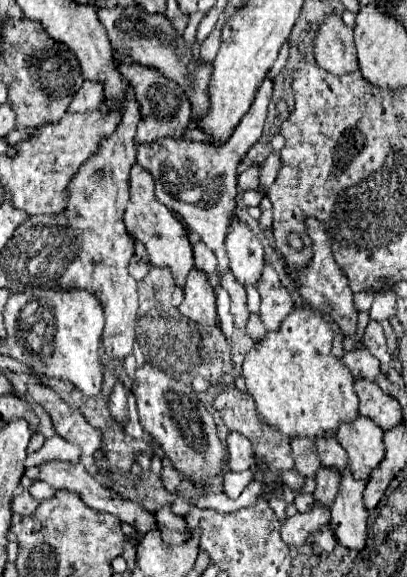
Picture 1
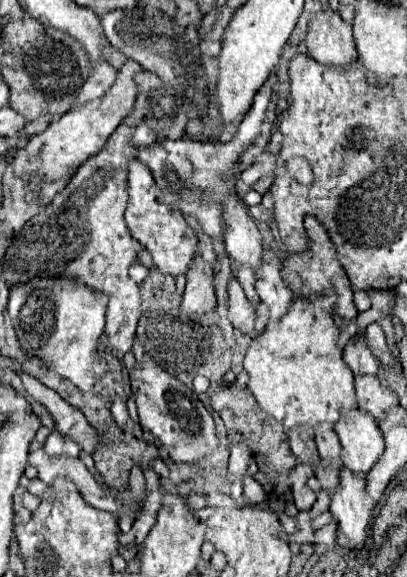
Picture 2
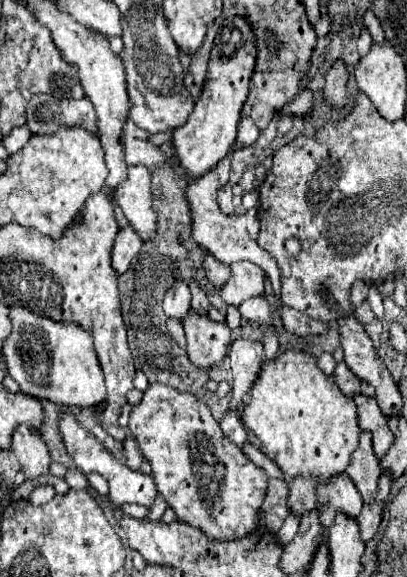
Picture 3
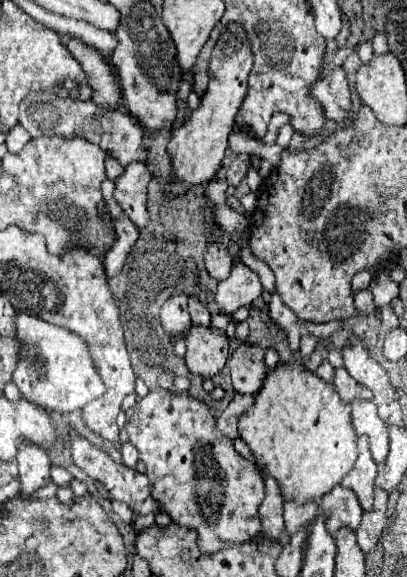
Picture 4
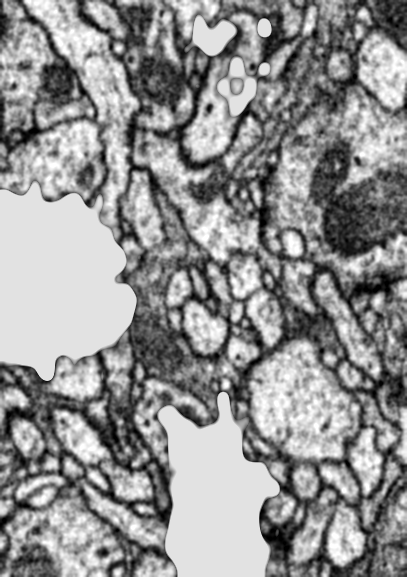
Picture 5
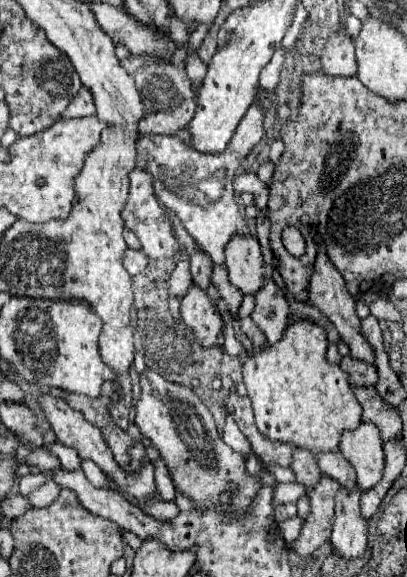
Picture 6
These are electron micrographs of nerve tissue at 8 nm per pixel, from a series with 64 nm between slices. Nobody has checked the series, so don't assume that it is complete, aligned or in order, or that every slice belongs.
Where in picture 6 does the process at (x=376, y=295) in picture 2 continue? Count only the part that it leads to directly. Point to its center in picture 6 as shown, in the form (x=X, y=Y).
(x=381, y=308)

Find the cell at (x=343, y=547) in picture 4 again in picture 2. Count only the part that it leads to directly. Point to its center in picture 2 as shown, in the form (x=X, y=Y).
(x=351, y=505)

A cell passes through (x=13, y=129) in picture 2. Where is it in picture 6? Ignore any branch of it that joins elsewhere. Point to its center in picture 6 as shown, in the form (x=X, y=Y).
(x=0, y=112)

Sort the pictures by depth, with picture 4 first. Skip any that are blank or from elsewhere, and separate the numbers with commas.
4, 3, 5, 6, 1, 2

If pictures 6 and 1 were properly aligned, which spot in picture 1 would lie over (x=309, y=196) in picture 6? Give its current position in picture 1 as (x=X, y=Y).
(x=309, y=196)

